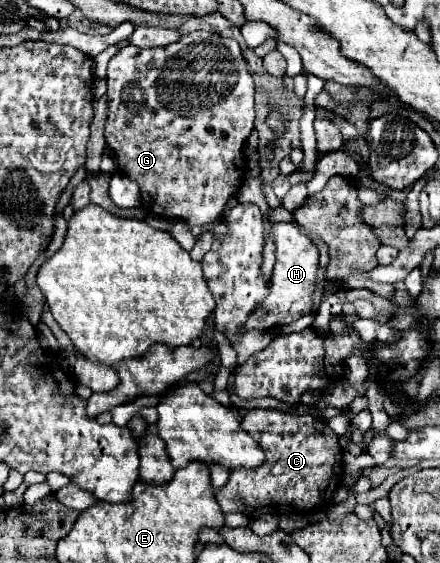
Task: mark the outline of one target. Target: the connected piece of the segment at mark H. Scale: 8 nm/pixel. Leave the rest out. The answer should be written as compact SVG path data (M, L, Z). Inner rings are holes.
M273 223L271 229L275 233L275 245L277 245L275 249L277 263L271 275L273 287L267 301L259 309L255 309L255 313L251 313L251 317L247 319L247 325L243 327L245 331L251 329L271 331L275 327L289 325L303 315L311 315L317 309L313 303L313 291L317 289L317 267L319 267L317 245L291 223Z

